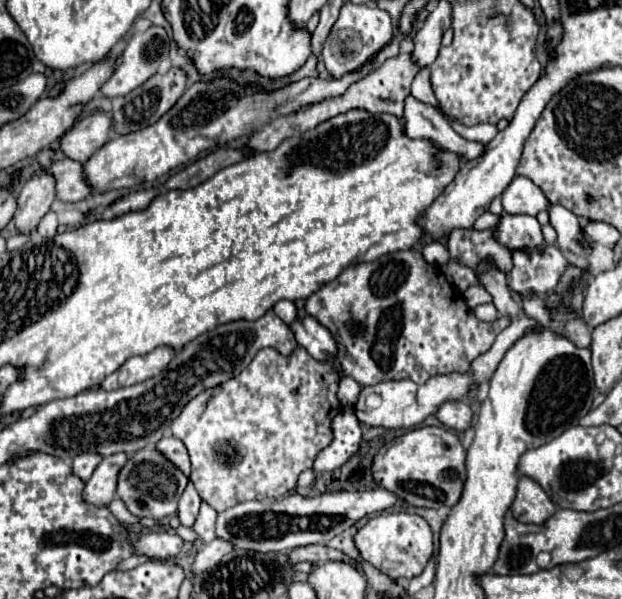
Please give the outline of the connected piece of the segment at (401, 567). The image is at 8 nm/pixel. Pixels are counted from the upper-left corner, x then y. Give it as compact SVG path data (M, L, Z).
M383 513L369 519L353 537L359 555L391 579L413 579L421 575L433 555L429 523L413 513Z

